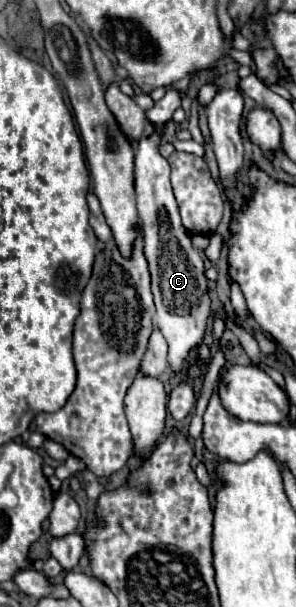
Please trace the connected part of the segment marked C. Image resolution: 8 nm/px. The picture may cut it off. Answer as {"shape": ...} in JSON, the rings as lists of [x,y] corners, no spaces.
{"shape":[[[169,87],[165,97],[157,101],[151,109],[145,111],[147,121],[155,127],[149,137],[143,137],[137,143],[135,151],[135,191],[137,191],[137,211],[143,225],[143,241],[145,241],[145,257],[151,273],[151,291],[155,301],[155,325],[165,335],[169,343],[169,367],[175,373],[185,371],[185,361],[189,353],[201,345],[211,317],[211,299],[205,277],[205,263],[197,247],[191,243],[191,235],[183,229],[179,209],[175,203],[175,195],[171,191],[169,175],[171,167],[165,157],[159,153],[159,141],[163,137],[163,129],[171,121],[175,109],[181,107],[179,93]]]}

